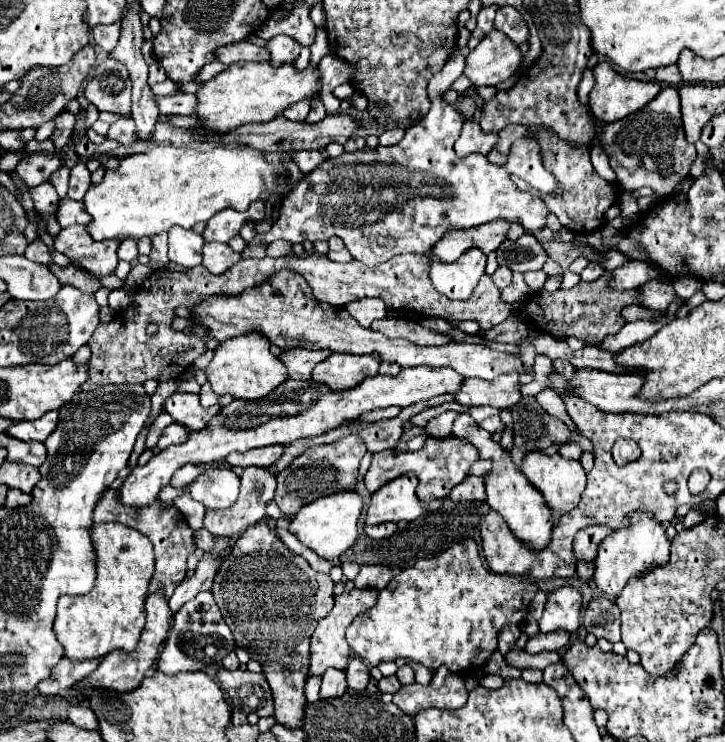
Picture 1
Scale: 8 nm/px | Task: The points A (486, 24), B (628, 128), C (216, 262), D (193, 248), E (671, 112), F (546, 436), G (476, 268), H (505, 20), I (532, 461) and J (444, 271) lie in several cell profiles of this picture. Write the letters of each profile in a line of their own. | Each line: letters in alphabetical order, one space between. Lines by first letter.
A
B E
C
D
F
G J
H
I

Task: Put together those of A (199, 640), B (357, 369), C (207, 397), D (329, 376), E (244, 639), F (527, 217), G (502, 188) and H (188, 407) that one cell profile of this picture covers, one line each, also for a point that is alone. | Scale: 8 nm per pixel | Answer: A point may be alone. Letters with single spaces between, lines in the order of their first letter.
A
B D
C
E
F G
H

